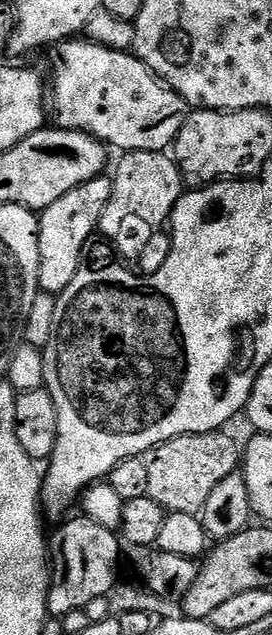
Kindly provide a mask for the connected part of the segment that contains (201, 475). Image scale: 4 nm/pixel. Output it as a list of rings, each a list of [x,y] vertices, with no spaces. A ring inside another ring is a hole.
[[[210,430],[204,434],[183,434],[161,443],[146,455],[145,468],[149,471],[147,497],[173,514],[199,514],[213,488],[235,472],[240,462],[240,443],[238,446],[227,432]]]

